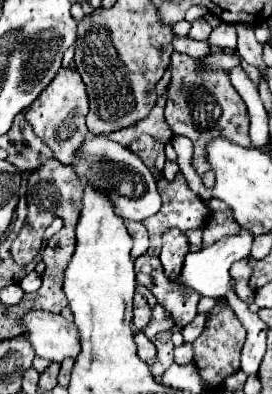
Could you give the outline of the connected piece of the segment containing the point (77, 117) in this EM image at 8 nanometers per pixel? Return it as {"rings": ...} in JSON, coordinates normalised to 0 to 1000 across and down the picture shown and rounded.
{"rings":[[[224,173],[210,193],[188,203],[188,213],[165,223],[165,234],[151,234],[151,244],[107,269],[92,299],[121,320],[121,335],[188,371],[202,401],[224,416],[261,416],[276,381],[320,345],[320,320],[313,320],[320,284],[327,284],[327,259],[298,193],[276,183],[276,173]]]}

